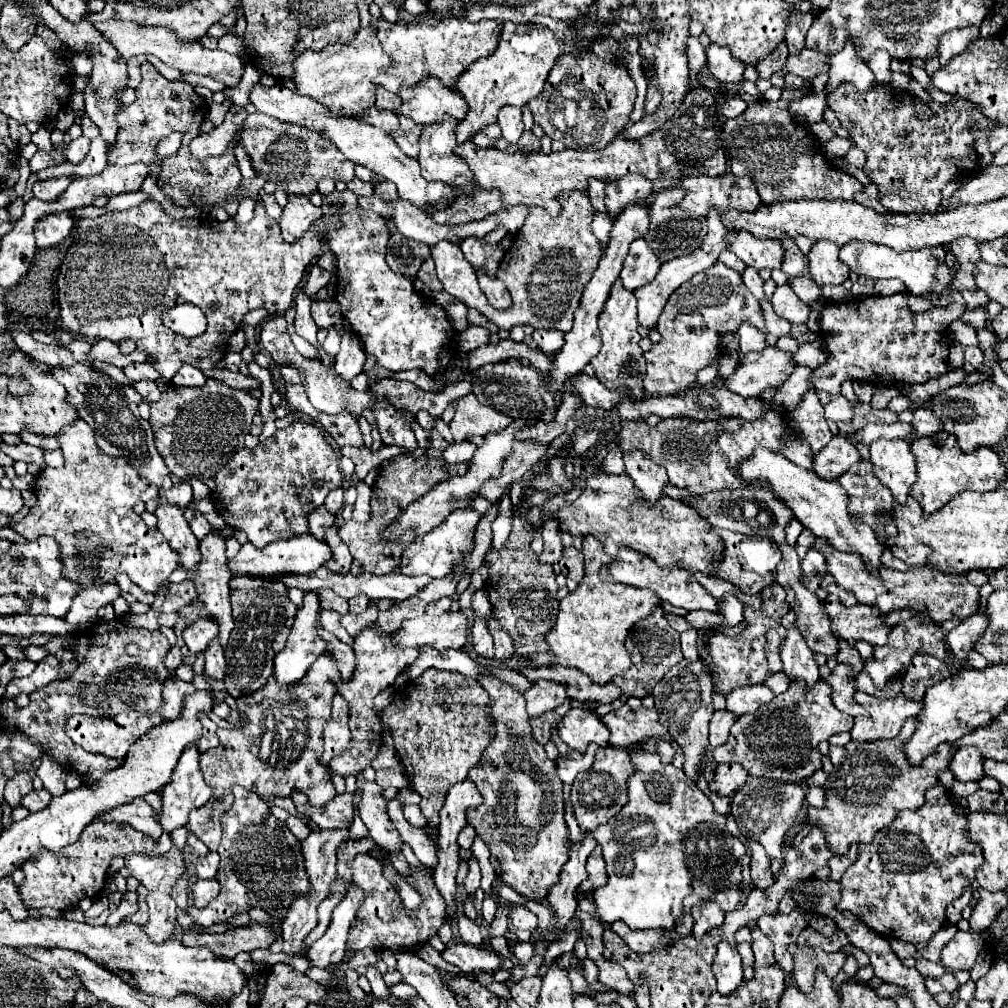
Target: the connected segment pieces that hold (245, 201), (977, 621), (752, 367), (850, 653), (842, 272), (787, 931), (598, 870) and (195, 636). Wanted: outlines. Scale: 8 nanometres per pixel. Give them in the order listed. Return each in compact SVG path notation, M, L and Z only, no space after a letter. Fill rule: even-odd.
M243 196L239 202L239 212L237 212L237 216L233 216L233 220L237 224L249 222L253 218L253 208L255 208L255 200L251 196Z
M973 614L969 618L965 618L957 628L953 628L949 634L947 634L947 644L949 644L949 650L959 658L959 660L965 660L967 658L967 652L973 648L973 642L985 632L985 626L987 626L987 614Z
M769 346L763 352L745 354L735 372L723 378L723 386L743 398L751 398L759 396L769 386L779 386L791 372L791 354Z
M847 644L845 650L841 648L841 654L839 654L837 658L827 660L827 666L829 666L829 668L835 668L837 664L849 664L849 666L851 666L851 674L849 674L849 676L851 676L853 680L857 678L857 674L859 674L861 668L863 668L863 660L861 660L859 652L855 650L855 646L851 646L851 644Z
M815 242L807 254L811 278L823 284L843 284L849 276L849 268L839 260L839 246L833 242Z
M791 912L787 916L777 914L777 916L761 916L759 918L759 928L763 934L769 936L769 940L775 946L775 962L777 966L785 972L793 972L793 960L791 954L787 952L789 944L797 942L797 936L803 928L807 928L807 922L801 912Z
M595 846L595 850L587 858L587 880L581 884L581 892L593 892L599 886L605 886L607 874L605 874L605 860L601 858L601 846Z
M201 620L201 622L195 622L193 626L189 626L189 628L183 630L183 640L185 640L189 652L197 656L197 654L201 654L201 652L205 650L205 646L207 646L217 634L219 634L217 624Z

